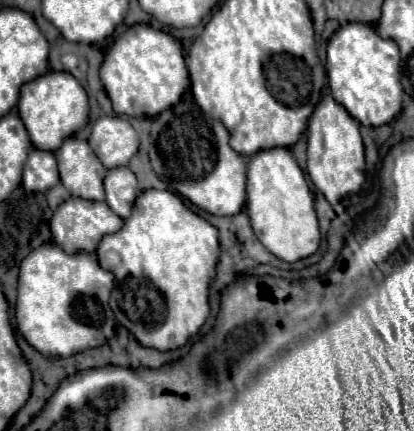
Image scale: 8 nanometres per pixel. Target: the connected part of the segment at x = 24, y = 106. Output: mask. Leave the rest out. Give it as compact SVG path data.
M47 72L37 80L21 88L19 98L19 116L29 132L31 144L39 150L55 152L65 138L73 136L87 124L89 118L89 100L83 86L69 72Z

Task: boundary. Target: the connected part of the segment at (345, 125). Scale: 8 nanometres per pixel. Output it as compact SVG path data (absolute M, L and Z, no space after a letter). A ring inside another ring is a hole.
M325 96L313 116L309 118L307 132L307 172L311 182L319 192L325 194L329 204L337 204L341 196L359 192L363 184L365 170L365 154L363 140L359 134L359 122L349 116L349 112L333 100L333 96Z

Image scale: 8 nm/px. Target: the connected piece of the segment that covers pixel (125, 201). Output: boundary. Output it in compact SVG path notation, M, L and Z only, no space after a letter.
M127 166L109 170L107 178L105 178L105 192L107 192L109 208L117 216L121 216L123 220L129 218L135 196L137 196L137 178L135 178L135 174Z

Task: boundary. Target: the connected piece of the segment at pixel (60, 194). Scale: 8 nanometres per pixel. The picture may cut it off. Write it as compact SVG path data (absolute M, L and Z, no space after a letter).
M57 184L57 186L53 186L49 192L47 192L47 202L49 202L49 208L51 210L55 210L61 202L65 202L65 200L69 200L71 198L71 194L69 194L69 190L63 186L63 184Z

